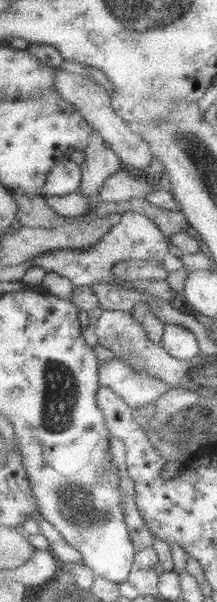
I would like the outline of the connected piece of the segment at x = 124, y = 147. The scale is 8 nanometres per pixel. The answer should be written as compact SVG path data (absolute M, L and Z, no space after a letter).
M60 68L55 74L55 81L56 91L61 94L64 100L79 109L81 114L87 119L87 122L105 137L111 148L120 156L123 164L131 165L143 171L153 164L154 154L151 150L151 144L135 133L131 129L131 125L115 112L112 106L112 96L109 96L109 92L103 86L100 86L89 77L85 78L81 74L69 74L69 72L65 72L65 70Z

